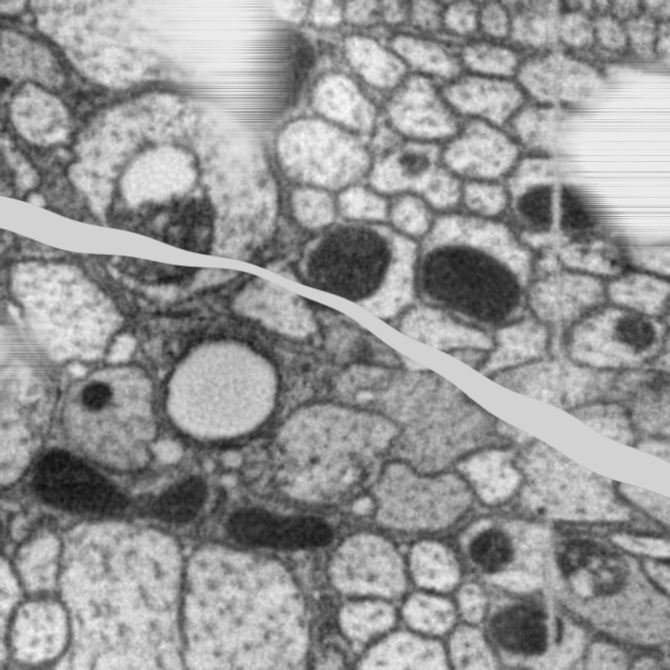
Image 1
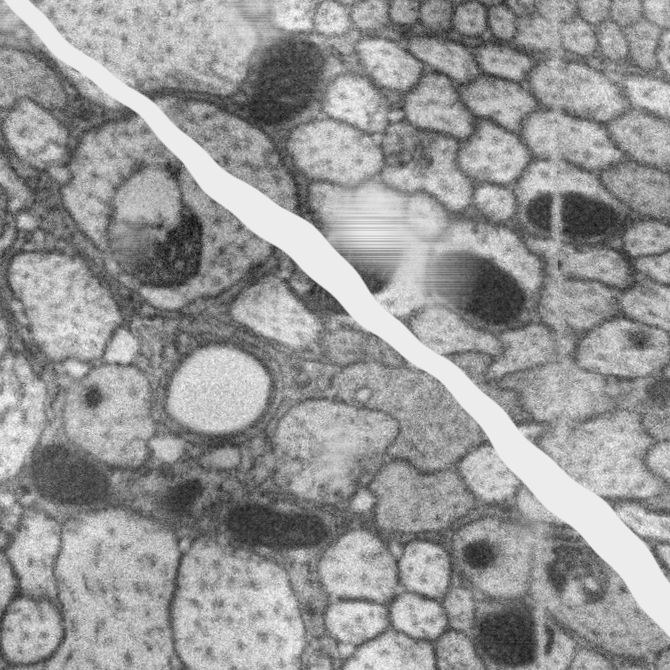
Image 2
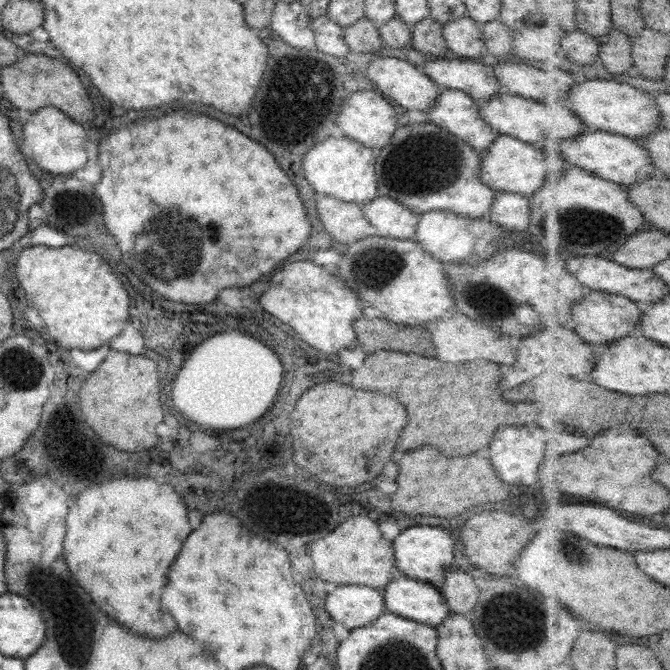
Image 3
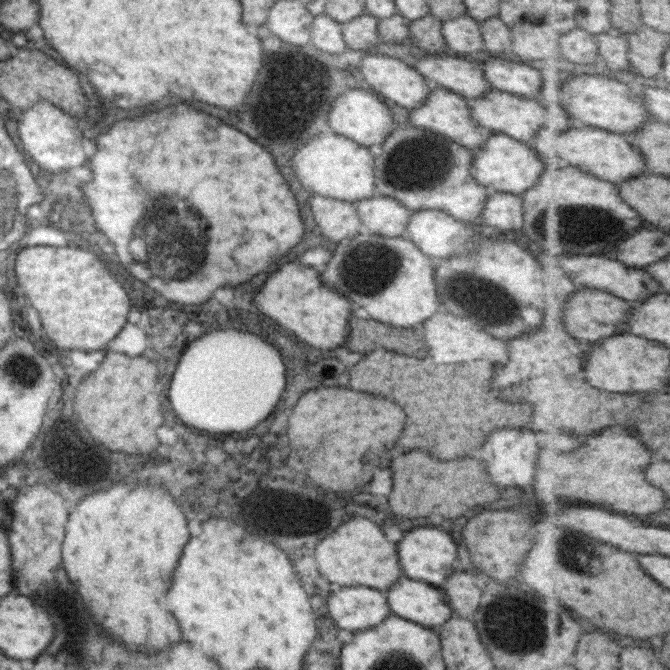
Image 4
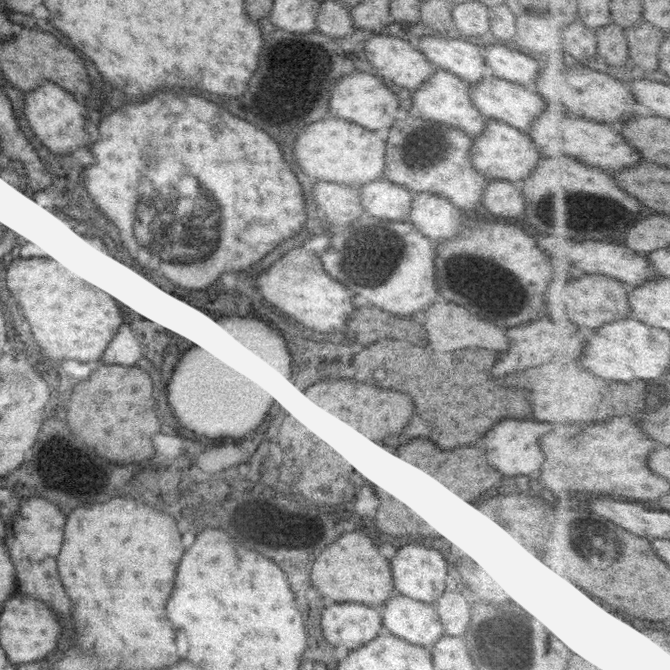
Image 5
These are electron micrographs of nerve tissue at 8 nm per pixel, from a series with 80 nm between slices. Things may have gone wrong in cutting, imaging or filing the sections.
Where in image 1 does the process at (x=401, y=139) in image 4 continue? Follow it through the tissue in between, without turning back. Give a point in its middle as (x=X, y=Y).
(x=399, y=166)

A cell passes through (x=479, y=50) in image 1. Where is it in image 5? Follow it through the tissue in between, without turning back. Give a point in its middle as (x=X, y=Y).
(x=515, y=67)

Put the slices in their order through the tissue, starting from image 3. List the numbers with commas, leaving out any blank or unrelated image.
3, 4, 5, 2, 1

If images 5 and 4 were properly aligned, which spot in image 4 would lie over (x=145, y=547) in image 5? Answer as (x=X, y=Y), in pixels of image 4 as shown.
(x=149, y=541)

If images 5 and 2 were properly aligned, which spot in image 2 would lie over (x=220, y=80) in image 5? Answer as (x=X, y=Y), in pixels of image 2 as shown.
(x=220, y=83)

